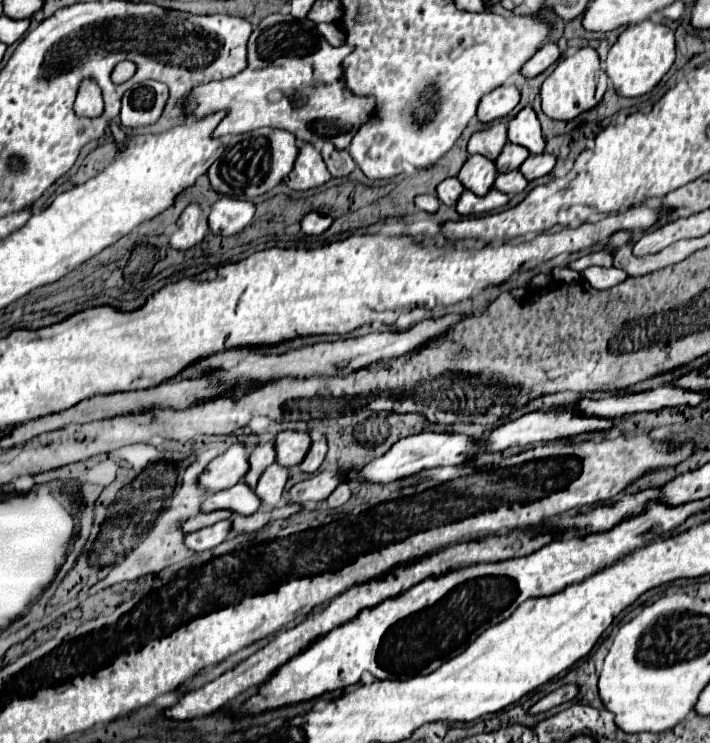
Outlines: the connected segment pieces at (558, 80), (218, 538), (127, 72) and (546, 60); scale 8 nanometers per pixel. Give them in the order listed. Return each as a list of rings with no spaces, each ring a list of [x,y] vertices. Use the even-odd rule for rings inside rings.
[[[583,47],[573,57],[563,59],[555,67],[555,71],[545,79],[545,83],[541,85],[541,107],[543,113],[555,121],[571,121],[577,115],[599,105],[605,91],[607,91],[607,75],[601,69],[599,55],[593,47]]]
[[[225,519],[225,521],[219,521],[219,523],[211,525],[211,527],[203,527],[195,533],[185,535],[185,545],[193,551],[207,551],[207,549],[213,549],[213,547],[221,545],[229,537],[229,533],[233,531],[231,521],[233,519]]]
[[[128,60],[120,62],[112,71],[111,80],[115,84],[122,84],[128,81],[135,73],[136,65]]]
[[[547,43],[545,47],[541,47],[521,69],[523,77],[537,77],[539,73],[543,73],[547,67],[551,67],[553,63],[557,63],[561,59],[561,49],[555,43]]]

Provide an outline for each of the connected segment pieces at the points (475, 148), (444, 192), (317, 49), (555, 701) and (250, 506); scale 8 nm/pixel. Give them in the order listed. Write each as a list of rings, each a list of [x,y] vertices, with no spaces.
[[[495,121],[489,125],[489,129],[485,131],[477,131],[471,135],[469,143],[467,143],[467,151],[469,155],[483,155],[491,161],[495,161],[501,153],[501,149],[507,143],[507,125],[503,121]]]
[[[449,177],[437,187],[437,197],[441,199],[441,203],[445,203],[449,207],[455,207],[455,203],[459,201],[463,191],[465,191],[465,187],[457,181],[457,177]]]
[[[269,15],[253,31],[247,49],[249,69],[223,81],[199,85],[185,101],[191,103],[197,99],[197,119],[217,109],[227,109],[227,117],[215,129],[213,137],[273,127],[285,129],[311,145],[329,141],[335,149],[343,151],[359,127],[371,119],[375,99],[355,95],[343,77],[343,59],[351,53],[351,45],[329,45],[313,21],[293,19],[291,15]]]
[[[565,685],[565,687],[557,689],[557,691],[553,691],[553,693],[545,695],[543,699],[539,699],[527,713],[537,715],[537,713],[543,713],[543,711],[549,711],[551,707],[557,707],[557,705],[561,705],[565,701],[571,701],[575,695],[577,695],[577,687],[575,685]]]
[[[247,483],[233,485],[231,489],[219,491],[215,495],[209,495],[201,507],[203,513],[211,513],[215,509],[227,509],[235,515],[251,515],[259,511],[261,499],[255,495],[255,491]]]

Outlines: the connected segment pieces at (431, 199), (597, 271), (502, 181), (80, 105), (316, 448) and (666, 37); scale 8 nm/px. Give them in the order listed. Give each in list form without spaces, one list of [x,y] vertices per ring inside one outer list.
[[[417,195],[415,197],[415,205],[421,209],[421,211],[427,211],[427,213],[435,213],[439,209],[439,199],[435,195]]]
[[[587,267],[581,271],[581,277],[593,285],[595,289],[609,289],[609,287],[615,287],[619,285],[623,279],[627,279],[627,273],[623,273],[621,269],[615,269],[615,267]]]
[[[511,171],[511,173],[501,173],[497,175],[495,181],[495,189],[507,193],[507,195],[515,195],[521,193],[527,187],[527,179],[523,177],[521,171]]]
[[[83,79],[79,83],[73,111],[79,117],[101,117],[103,115],[101,89],[97,87],[97,83],[93,79]]]
[[[325,439],[313,443],[311,449],[309,449],[309,453],[305,455],[303,463],[299,465],[299,469],[301,469],[303,473],[315,473],[315,471],[319,469],[319,465],[323,463],[325,453],[327,453],[327,443],[325,443]]]
[[[643,21],[639,25],[627,27],[617,43],[611,47],[607,55],[607,75],[613,83],[613,89],[621,97],[641,97],[649,93],[661,79],[663,75],[671,69],[675,61],[675,37],[673,31],[655,21]]]

